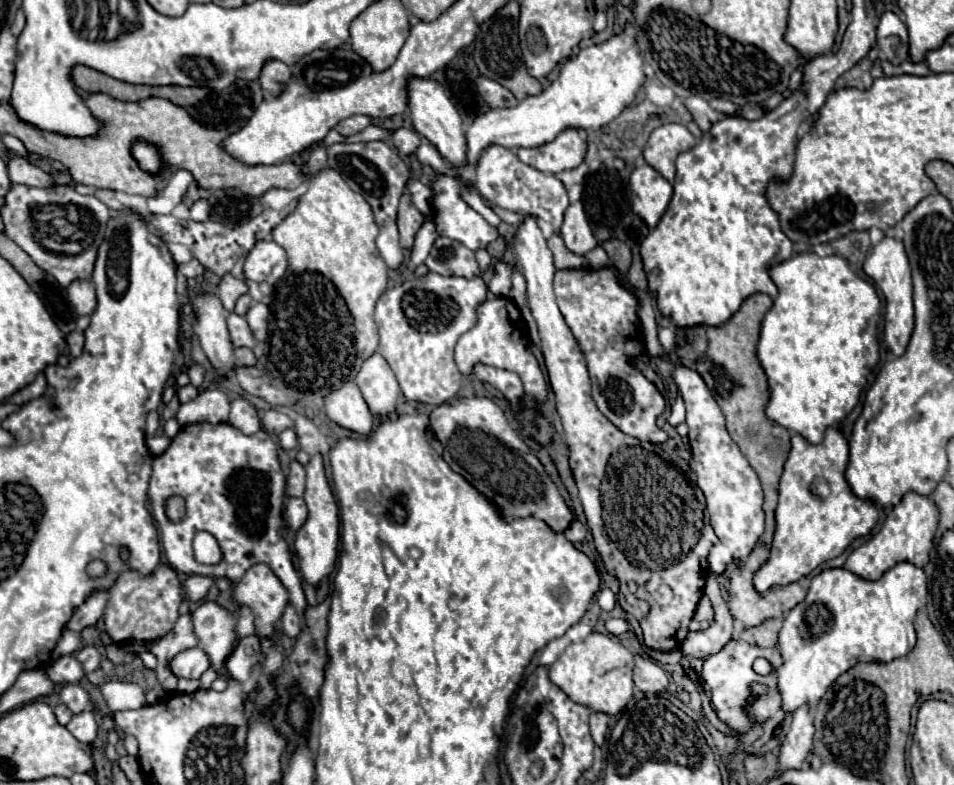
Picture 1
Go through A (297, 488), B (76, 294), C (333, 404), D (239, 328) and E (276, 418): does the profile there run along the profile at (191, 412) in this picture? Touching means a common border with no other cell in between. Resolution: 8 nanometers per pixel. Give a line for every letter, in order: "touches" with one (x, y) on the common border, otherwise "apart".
A: apart
B: apart
C: apart
D: apart
E: apart

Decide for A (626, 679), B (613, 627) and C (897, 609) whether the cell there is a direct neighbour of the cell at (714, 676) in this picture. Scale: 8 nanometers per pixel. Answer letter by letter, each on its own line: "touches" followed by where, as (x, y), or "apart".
A: apart
B: apart
C: touches (779, 695)

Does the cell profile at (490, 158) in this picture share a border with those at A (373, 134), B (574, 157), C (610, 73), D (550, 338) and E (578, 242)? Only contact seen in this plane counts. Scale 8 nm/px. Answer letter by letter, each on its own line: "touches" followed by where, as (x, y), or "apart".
A: apart
B: touches (533, 166)
C: touches (489, 146)
D: touches (532, 214)
E: touches (563, 219)

